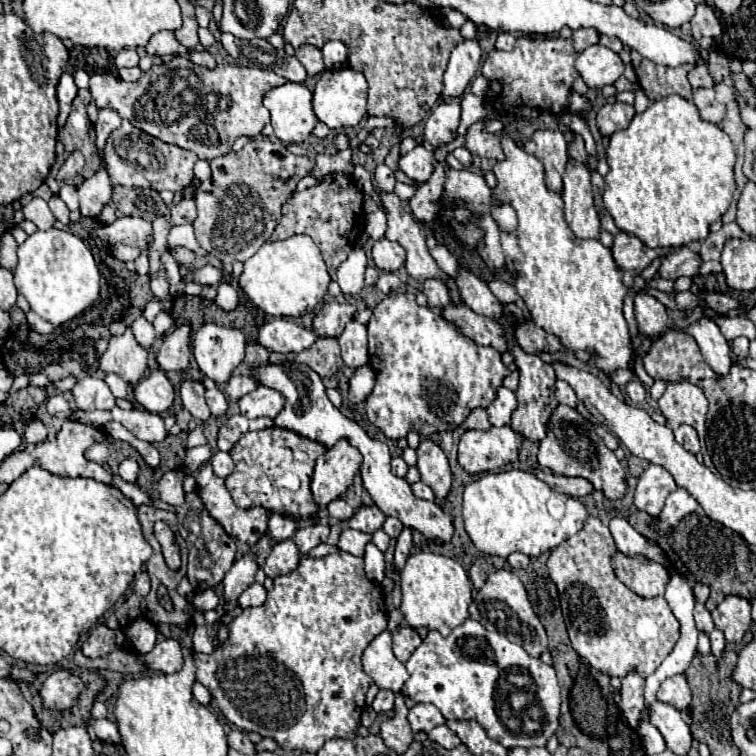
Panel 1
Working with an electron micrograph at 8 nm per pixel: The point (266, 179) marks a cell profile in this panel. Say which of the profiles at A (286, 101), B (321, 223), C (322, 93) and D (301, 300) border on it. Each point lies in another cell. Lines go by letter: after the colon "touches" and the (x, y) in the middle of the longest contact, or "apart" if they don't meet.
A: touches (280, 141)
B: touches (280, 215)
C: apart
D: touches (256, 251)

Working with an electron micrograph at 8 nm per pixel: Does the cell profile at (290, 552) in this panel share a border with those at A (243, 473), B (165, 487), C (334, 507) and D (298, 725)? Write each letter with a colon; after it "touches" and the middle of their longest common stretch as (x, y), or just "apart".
A: apart
B: apart
C: apart
D: touches (291, 570)

